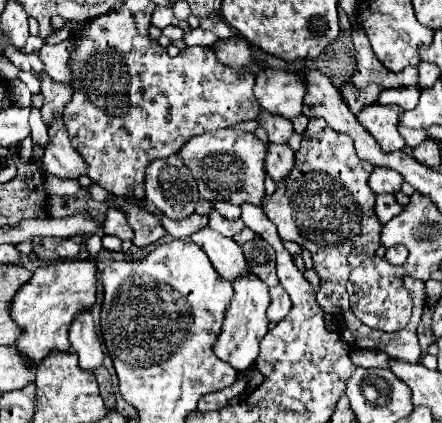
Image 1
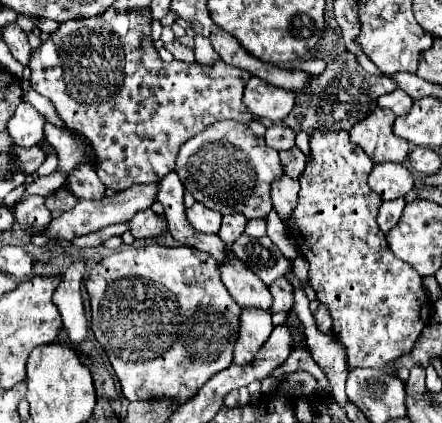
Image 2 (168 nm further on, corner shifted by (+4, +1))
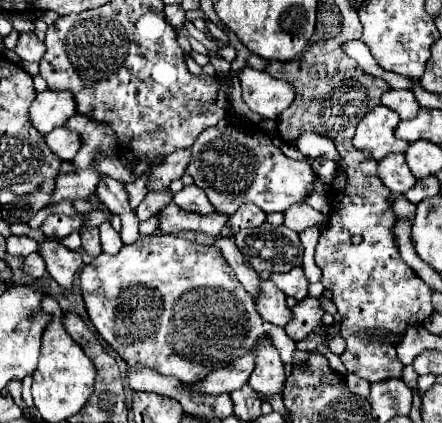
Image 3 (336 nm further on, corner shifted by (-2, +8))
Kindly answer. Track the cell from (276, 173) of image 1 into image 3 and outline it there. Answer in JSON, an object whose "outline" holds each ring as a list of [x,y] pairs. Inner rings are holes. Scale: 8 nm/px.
{"outline":[[[294,204],[290,206],[286,212],[284,212],[286,220],[284,220],[284,226],[292,228],[294,232],[304,232],[306,228],[312,228],[316,226],[318,230],[326,228],[328,226],[328,216],[324,216],[322,212],[306,206],[306,204]]]}

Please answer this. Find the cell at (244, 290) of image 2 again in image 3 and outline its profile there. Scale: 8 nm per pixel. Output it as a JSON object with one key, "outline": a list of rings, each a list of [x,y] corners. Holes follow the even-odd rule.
{"outline":[[[262,280],[260,296],[256,298],[256,310],[266,322],[274,326],[286,326],[292,318],[292,310],[286,304],[284,292],[280,292],[270,280]]]}

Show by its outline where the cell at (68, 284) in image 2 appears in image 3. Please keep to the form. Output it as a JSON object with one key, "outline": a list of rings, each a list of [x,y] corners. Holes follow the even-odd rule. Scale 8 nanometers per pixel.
{"outline":[[[46,238],[42,242],[36,242],[36,252],[44,258],[48,274],[62,286],[70,288],[74,276],[82,268],[82,256],[76,250],[68,250],[54,238]]]}

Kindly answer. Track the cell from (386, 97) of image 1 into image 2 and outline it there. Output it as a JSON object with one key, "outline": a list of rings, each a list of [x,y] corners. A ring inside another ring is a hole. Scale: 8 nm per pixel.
{"outline":[[[392,91],[390,95],[382,95],[382,99],[378,99],[378,105],[380,107],[386,107],[386,109],[392,109],[396,115],[406,115],[406,111],[410,111],[412,107],[412,99],[410,95],[406,95],[404,91]]]}

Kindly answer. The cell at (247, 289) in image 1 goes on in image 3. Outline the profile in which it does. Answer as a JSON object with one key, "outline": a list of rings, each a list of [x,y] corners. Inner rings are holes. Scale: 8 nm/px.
{"outline":[[[268,340],[258,342],[254,350],[256,350],[256,368],[248,384],[262,396],[282,394],[286,384],[286,370],[282,368],[282,358],[278,350]]]}

